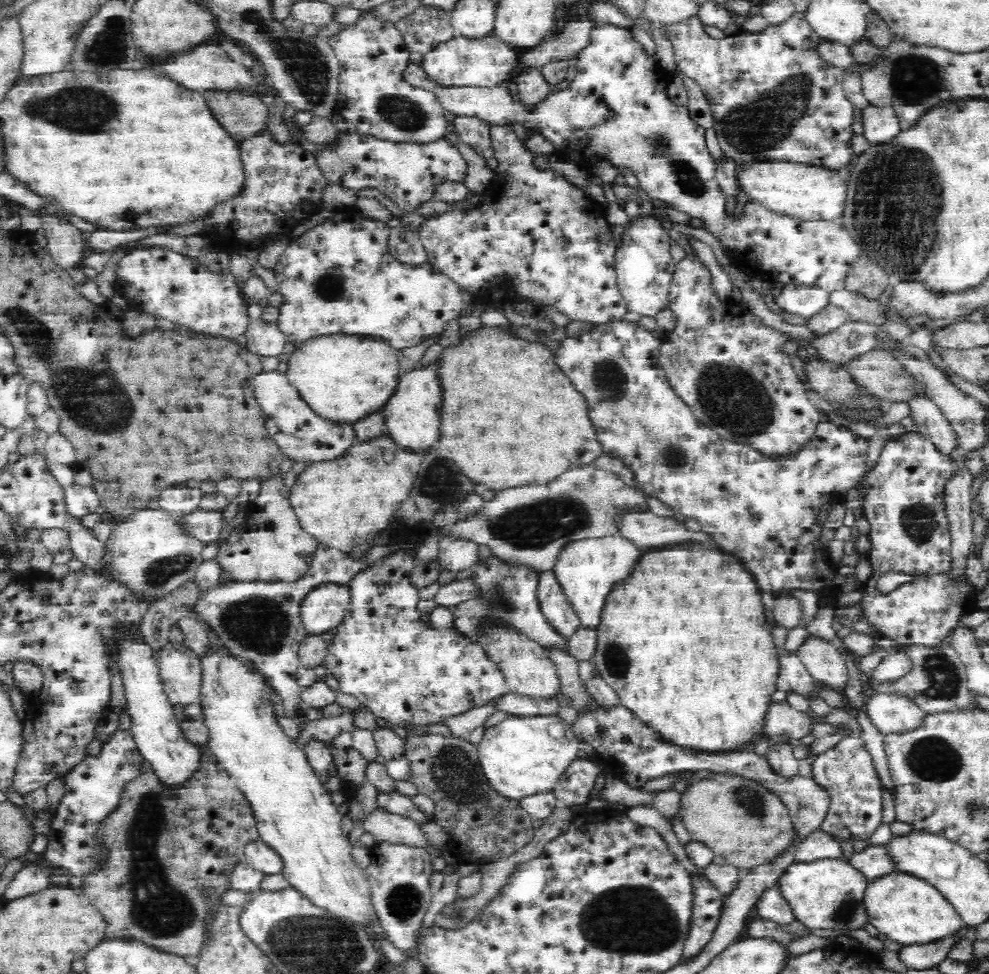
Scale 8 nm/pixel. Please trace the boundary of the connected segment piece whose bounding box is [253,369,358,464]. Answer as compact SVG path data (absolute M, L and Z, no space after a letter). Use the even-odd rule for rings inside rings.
M277 369L257 374L253 380L253 389L256 402L264 415L268 434L292 464L331 461L342 456L358 442L354 422L334 421L320 416L315 409L310 408L299 390L290 384L286 375Z

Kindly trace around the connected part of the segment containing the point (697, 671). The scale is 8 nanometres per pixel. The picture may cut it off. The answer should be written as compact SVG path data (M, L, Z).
M694 546L694 554L684 554L684 548L668 550L662 554L644 554L644 560L640 560L632 574L632 580L620 584L620 588L616 588L612 596L607 596L608 604L604 605L601 621L595 628L598 642L595 657L591 662L600 671L600 677L616 692L618 702L628 708L644 726L656 732L656 736L665 743L688 749L693 754L728 755L753 750L760 738L764 737L768 708L772 704L772 694L778 690L777 682L780 679L777 649L772 642L771 626L766 622L762 608L762 602L765 601L753 578L744 567L736 564L736 558L732 560L732 555L726 555L716 548L708 550L702 546L698 546L698 552Z

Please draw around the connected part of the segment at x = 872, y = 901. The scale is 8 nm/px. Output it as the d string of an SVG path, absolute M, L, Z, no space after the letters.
M900 871L870 882L866 903L870 924L886 934L888 941L894 940L898 944L926 944L954 939L965 928L960 913L935 886Z

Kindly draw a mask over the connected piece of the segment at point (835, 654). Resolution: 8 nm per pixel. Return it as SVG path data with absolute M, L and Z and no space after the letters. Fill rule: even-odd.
M809 636L797 652L800 661L816 684L829 686L832 691L845 693L848 686L848 666L835 645Z

